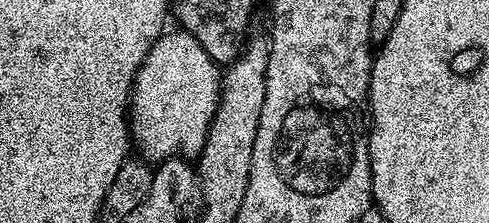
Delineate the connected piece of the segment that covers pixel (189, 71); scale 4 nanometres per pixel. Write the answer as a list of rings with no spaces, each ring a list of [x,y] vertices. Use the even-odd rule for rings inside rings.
[[[174,28],[170,34],[162,33],[150,45],[147,56],[141,59],[141,67],[133,75],[133,90],[128,94],[129,132],[143,157],[150,158],[153,164],[160,164],[166,158],[180,156],[193,160],[200,155],[221,99],[222,73],[222,67],[205,51],[203,44],[199,44],[199,40],[195,40],[195,36],[191,36],[186,30]]]

